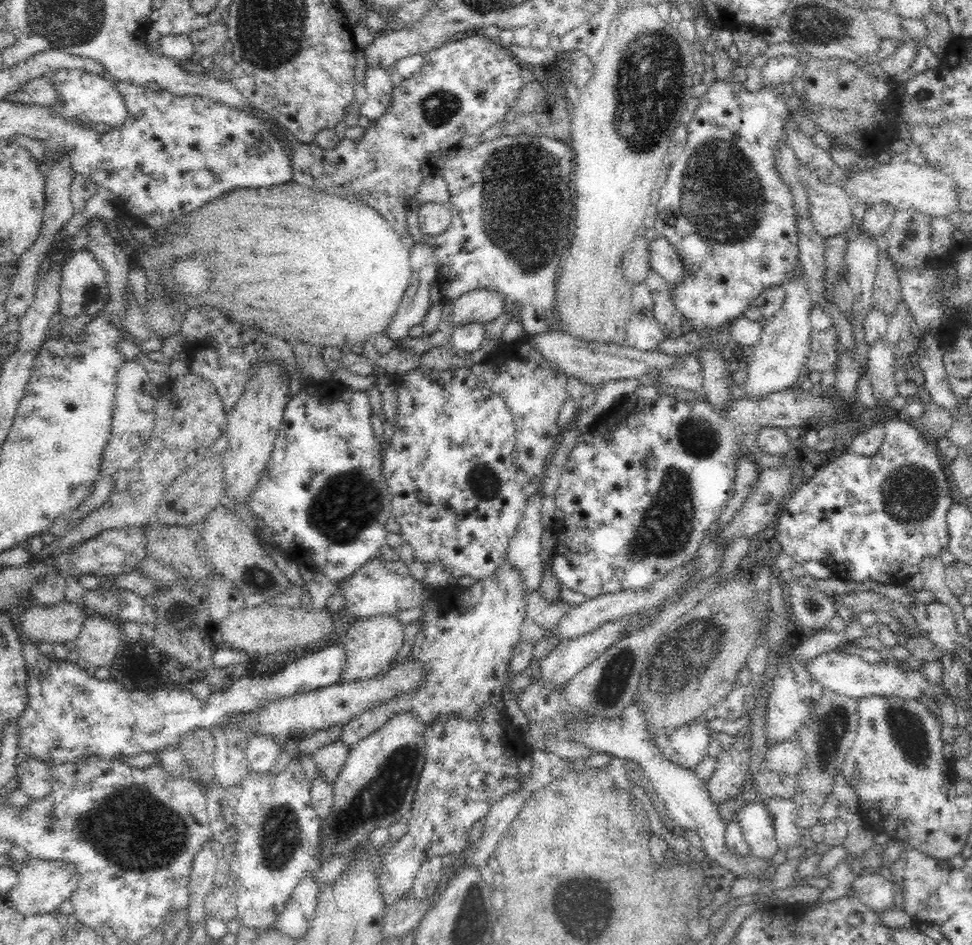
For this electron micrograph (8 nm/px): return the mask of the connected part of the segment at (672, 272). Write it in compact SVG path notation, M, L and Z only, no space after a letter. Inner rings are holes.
M662 237L649 240L648 247L650 268L657 272L669 285L681 283L685 277L685 268L677 250Z

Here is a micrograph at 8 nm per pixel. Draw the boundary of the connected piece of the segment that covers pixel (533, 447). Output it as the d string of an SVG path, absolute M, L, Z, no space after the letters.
M527 335L515 343L496 347L482 363L474 363L471 371L491 392L500 396L512 414L516 430L514 465L530 477L530 482L541 484L548 460L555 453L560 410L570 397L566 386L567 374L556 364L546 360L527 340Z

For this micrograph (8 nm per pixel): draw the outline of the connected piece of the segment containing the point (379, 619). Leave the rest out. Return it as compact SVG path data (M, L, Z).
M372 616L350 624L347 632L338 639L343 643L346 660L339 678L340 684L352 684L356 680L370 680L382 674L395 660L396 654L403 647L404 625L397 616Z

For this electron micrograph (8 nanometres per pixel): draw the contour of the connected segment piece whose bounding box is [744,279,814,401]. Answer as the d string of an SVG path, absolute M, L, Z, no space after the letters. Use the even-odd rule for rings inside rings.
M790 279L783 287L786 293L784 304L762 328L760 340L753 346L753 358L747 366L744 397L754 401L783 392L801 381L810 352L812 328L809 314L814 302L808 292L807 280Z

